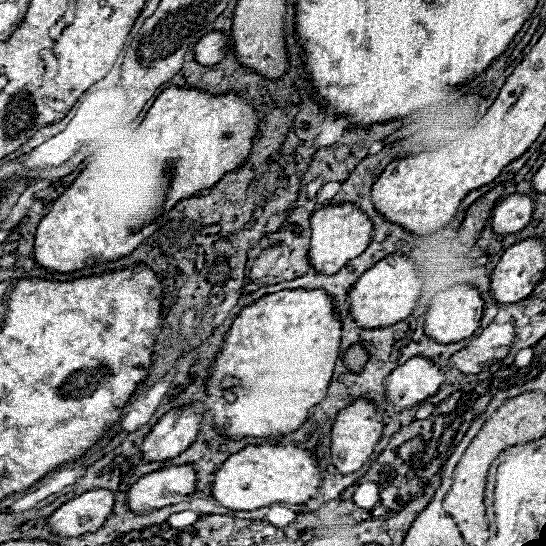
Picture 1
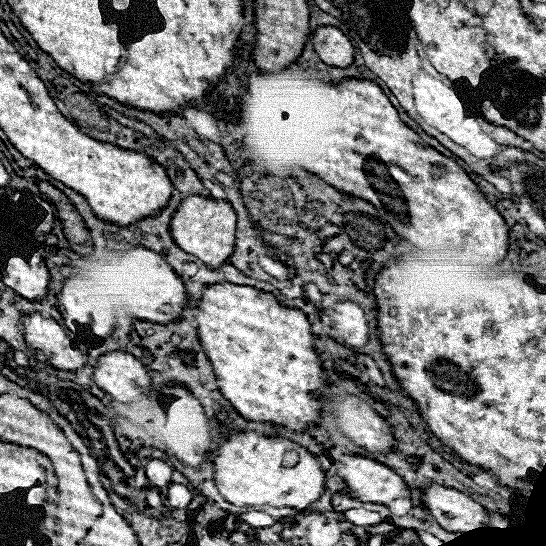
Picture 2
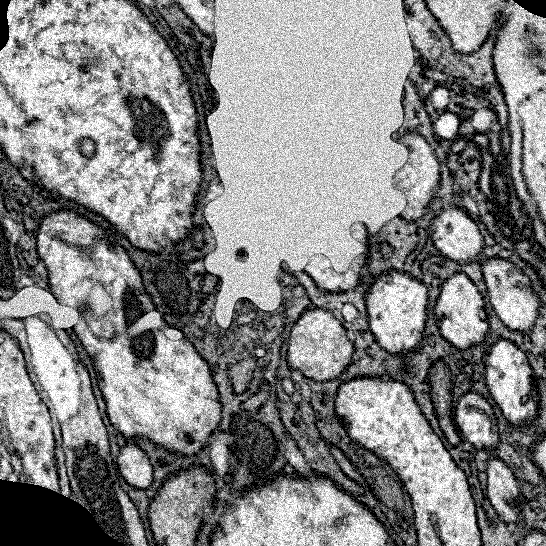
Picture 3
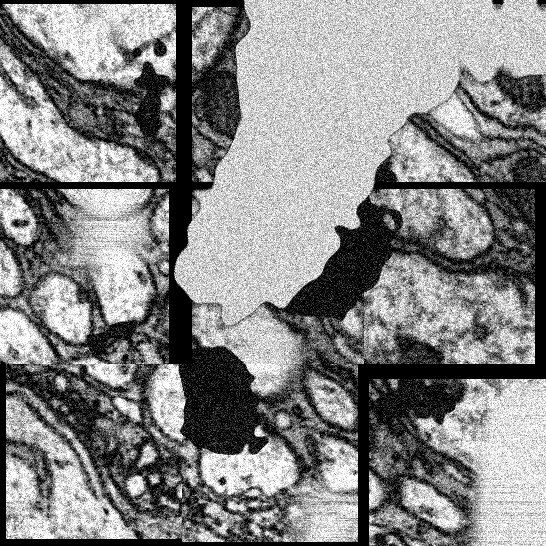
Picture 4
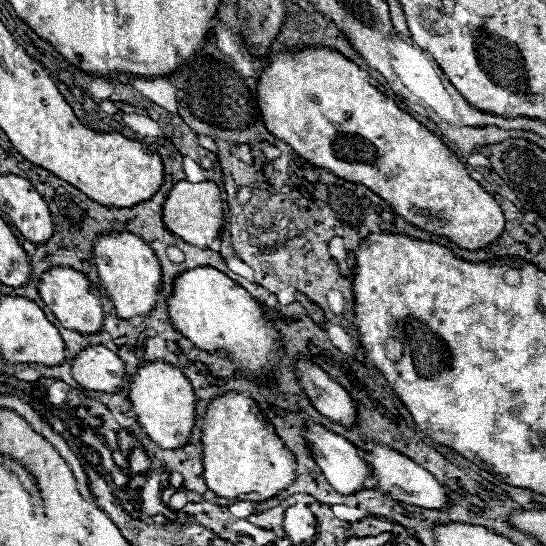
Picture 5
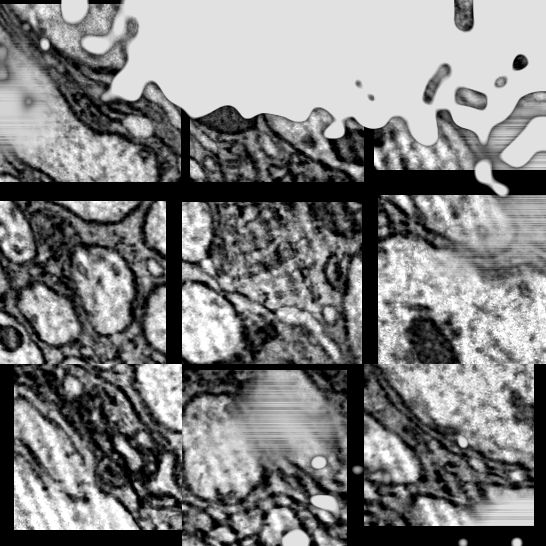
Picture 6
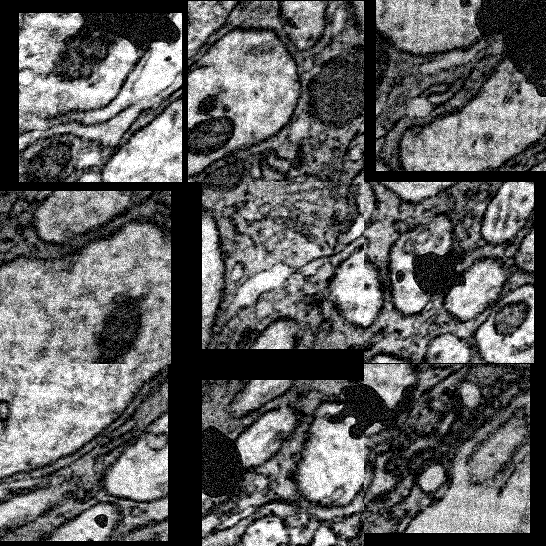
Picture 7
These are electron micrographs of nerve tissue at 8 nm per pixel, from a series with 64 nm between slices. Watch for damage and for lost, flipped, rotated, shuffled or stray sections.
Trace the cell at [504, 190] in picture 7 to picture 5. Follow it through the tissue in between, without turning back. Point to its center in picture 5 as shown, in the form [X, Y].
[16, 197]

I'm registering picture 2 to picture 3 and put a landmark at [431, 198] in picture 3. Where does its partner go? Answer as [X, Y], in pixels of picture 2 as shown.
[150, 400]

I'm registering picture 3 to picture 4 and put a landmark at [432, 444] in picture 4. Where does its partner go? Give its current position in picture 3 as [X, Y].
[183, 71]

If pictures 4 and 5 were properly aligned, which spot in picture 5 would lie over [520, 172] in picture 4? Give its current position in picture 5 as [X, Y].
[513, 168]

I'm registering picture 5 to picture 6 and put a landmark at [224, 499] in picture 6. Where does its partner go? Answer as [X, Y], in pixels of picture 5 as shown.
[242, 494]

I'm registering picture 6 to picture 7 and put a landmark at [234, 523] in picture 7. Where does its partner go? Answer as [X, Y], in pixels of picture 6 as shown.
[313, 513]

